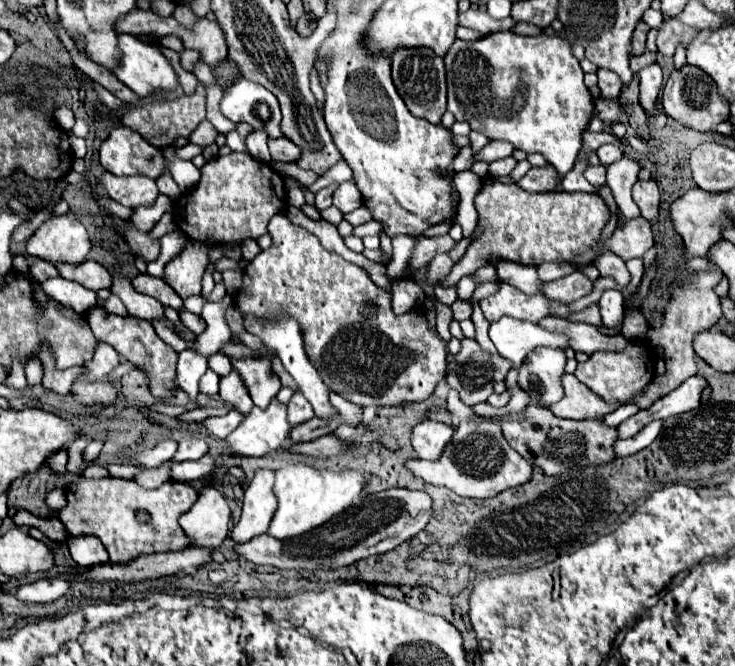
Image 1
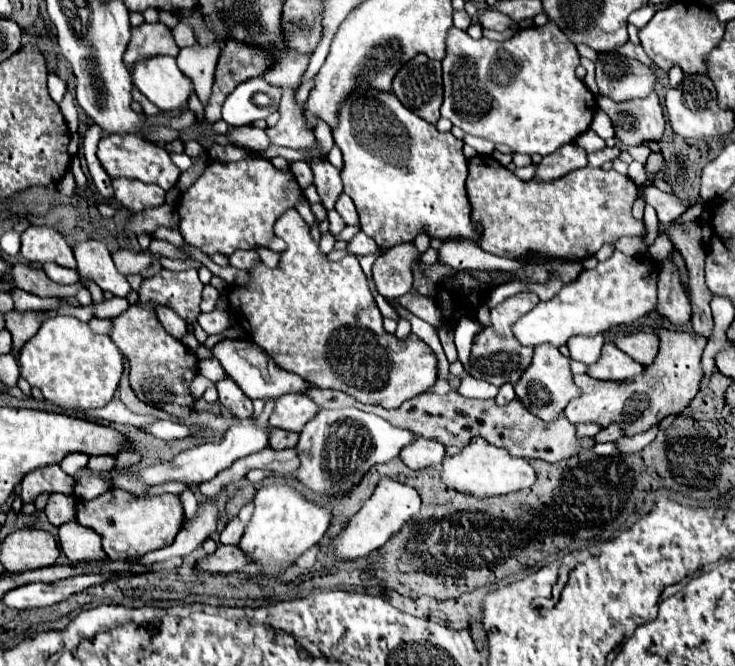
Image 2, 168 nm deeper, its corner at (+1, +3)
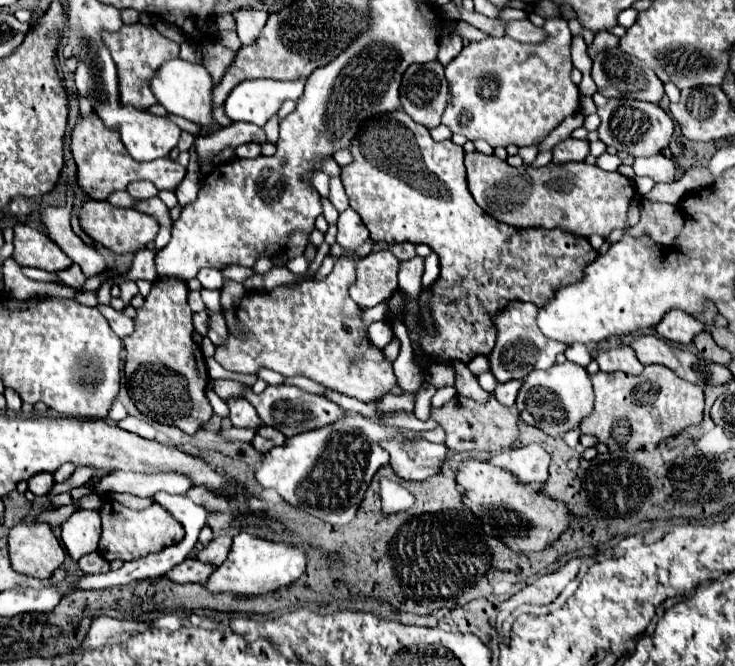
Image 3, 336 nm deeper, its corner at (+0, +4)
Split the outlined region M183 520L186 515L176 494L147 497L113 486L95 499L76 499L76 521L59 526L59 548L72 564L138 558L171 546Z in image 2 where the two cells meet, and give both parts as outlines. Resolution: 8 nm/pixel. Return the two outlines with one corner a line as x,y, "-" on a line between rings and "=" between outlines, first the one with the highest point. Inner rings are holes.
113,486
95,499
76,499
76,524
97,532
103,552
111,560
138,558
171,546
183,520
186,520
186,515
182,501
171,493
147,497
147,494
136,495
=
71,521
59,526
58,534
59,548
72,564
98,560
103,562
108,559
103,552
100,536
97,532
92,532
92,529

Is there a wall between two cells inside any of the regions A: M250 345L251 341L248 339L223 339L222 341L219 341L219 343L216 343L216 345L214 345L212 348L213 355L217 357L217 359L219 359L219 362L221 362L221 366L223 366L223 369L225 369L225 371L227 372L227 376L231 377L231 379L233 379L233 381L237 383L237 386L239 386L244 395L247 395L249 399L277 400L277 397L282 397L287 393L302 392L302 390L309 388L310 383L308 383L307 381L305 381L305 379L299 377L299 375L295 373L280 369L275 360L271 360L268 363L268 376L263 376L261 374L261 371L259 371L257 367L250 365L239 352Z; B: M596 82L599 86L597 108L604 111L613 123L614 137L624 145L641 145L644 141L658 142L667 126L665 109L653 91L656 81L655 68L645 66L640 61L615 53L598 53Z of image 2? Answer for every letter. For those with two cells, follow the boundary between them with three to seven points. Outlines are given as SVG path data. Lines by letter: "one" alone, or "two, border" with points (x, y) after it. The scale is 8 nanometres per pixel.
A: one
B: two, border (653, 91), (645, 96), (630, 98), (618, 103), (605, 96), (598, 96)

